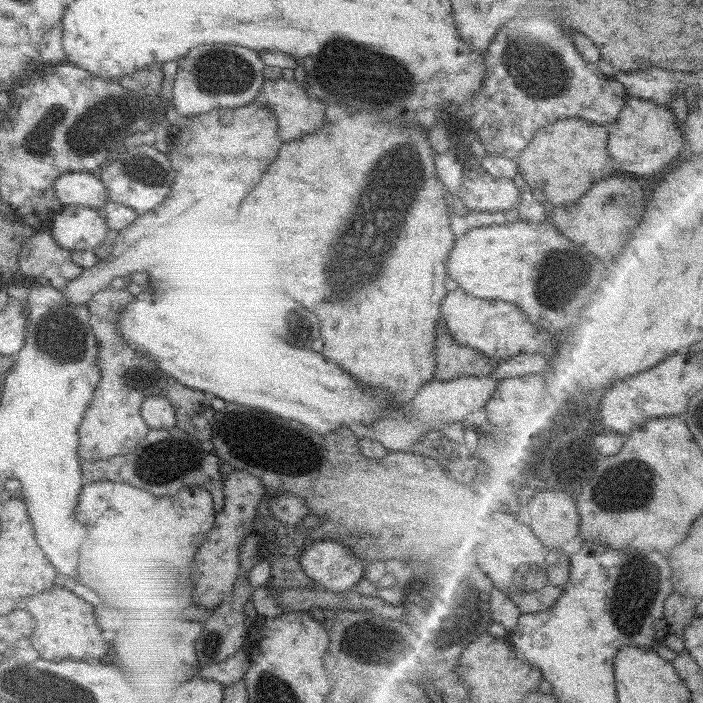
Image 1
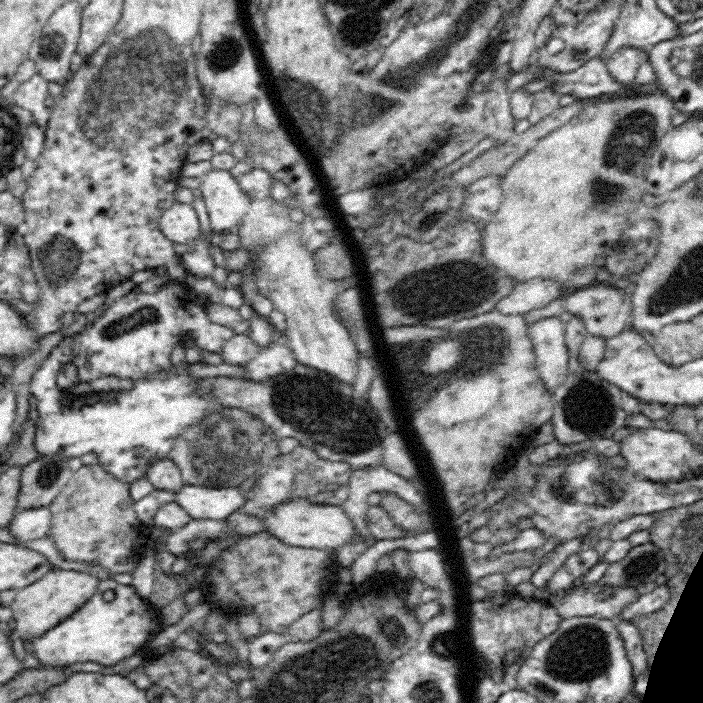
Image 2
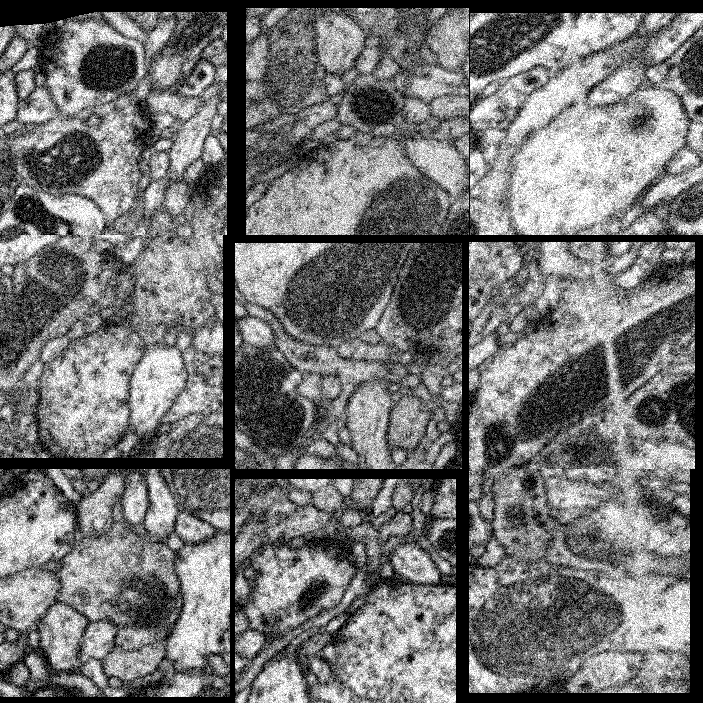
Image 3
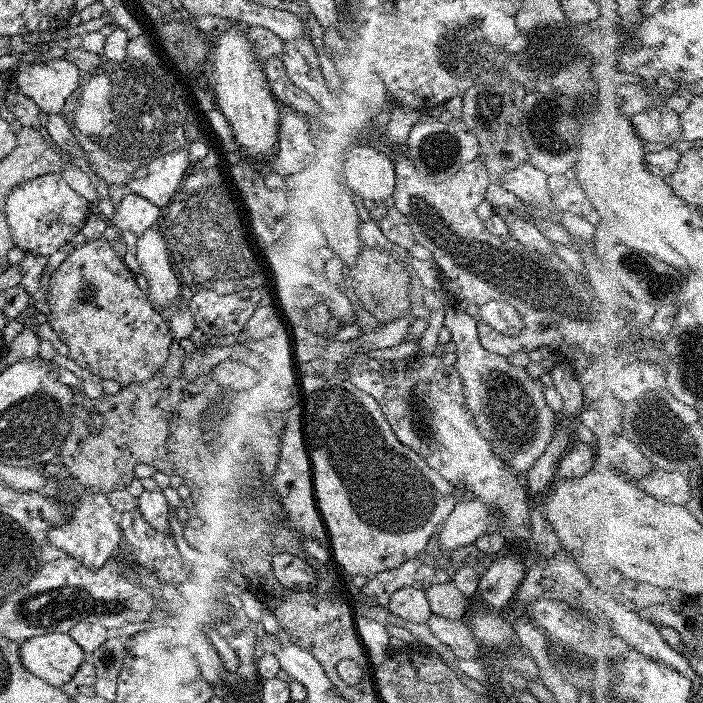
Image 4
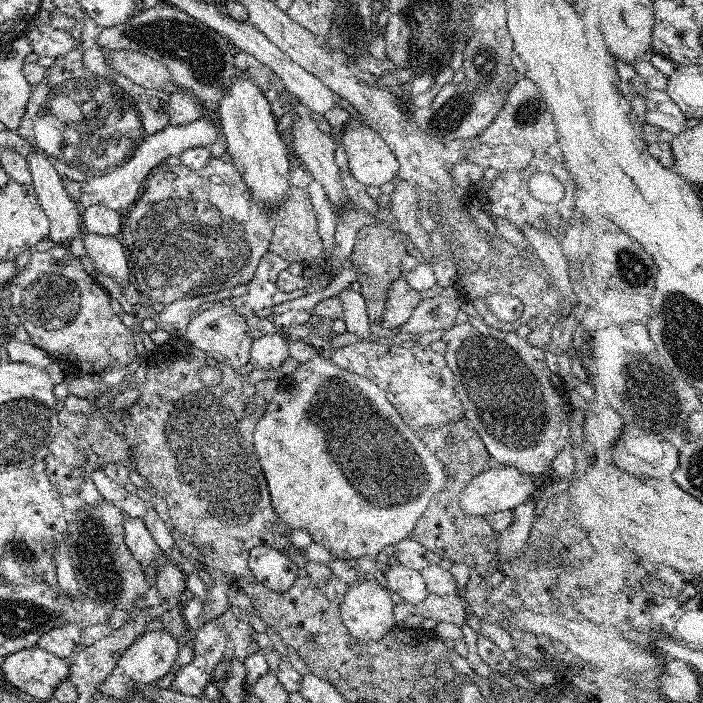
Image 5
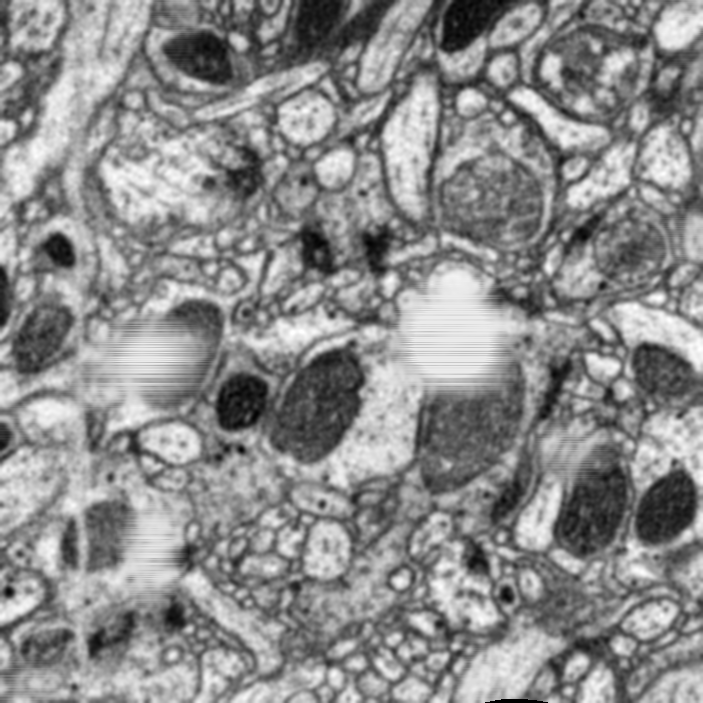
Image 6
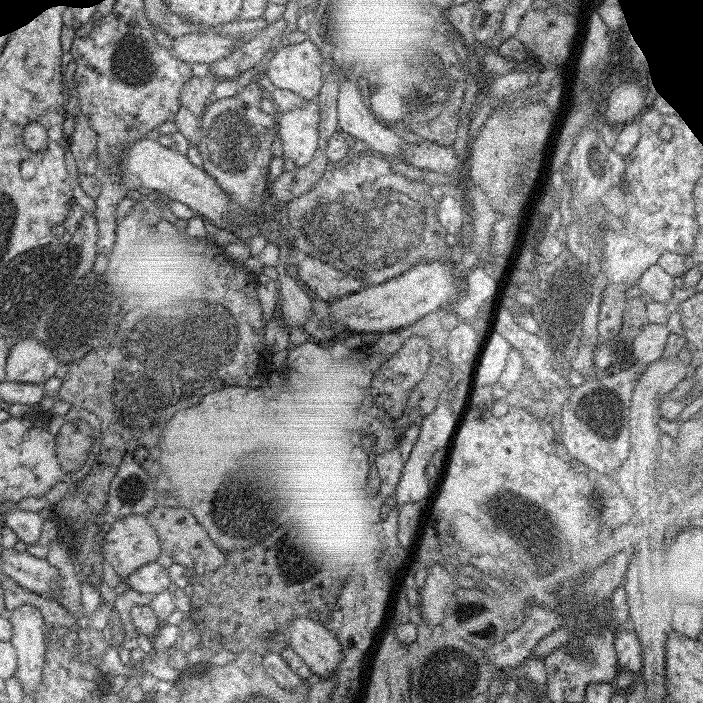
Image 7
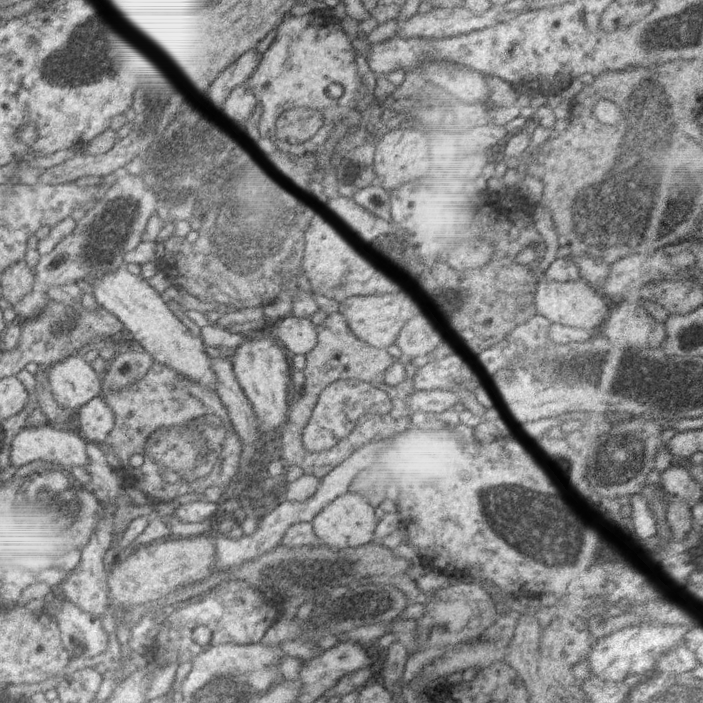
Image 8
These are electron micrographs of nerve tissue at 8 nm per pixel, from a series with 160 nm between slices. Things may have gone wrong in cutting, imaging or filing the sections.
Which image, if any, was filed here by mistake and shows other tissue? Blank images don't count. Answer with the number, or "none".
1

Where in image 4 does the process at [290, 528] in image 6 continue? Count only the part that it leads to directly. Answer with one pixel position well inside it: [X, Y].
[408, 603]

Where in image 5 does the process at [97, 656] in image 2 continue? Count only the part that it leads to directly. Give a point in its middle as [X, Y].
[10, 222]

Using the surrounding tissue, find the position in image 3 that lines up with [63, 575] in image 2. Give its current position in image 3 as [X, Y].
[64, 585]

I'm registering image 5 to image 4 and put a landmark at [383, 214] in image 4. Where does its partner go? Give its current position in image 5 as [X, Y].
[381, 198]

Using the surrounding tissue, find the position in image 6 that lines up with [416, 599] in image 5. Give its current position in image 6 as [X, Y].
[271, 559]

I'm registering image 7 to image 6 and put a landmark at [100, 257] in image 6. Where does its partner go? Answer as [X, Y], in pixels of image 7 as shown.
[466, 600]

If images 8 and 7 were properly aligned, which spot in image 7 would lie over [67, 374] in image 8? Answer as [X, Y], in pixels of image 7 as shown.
[284, 129]

